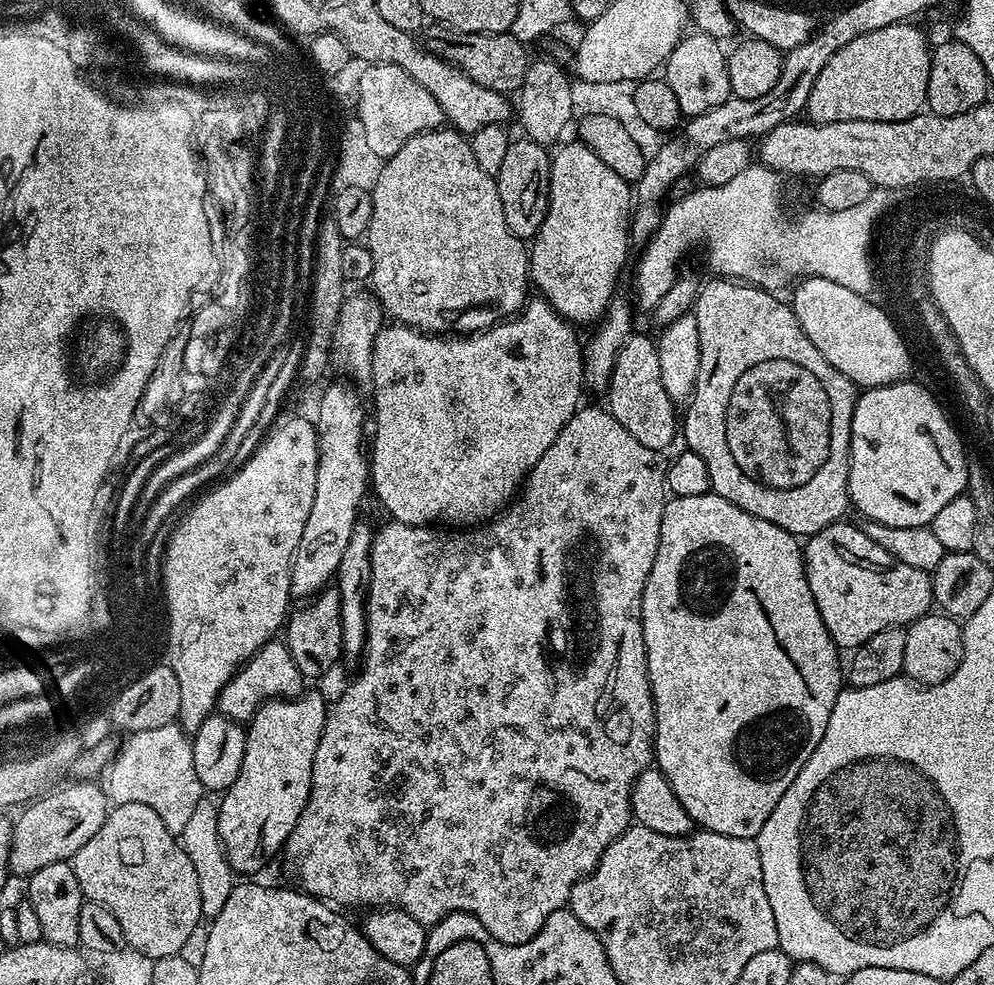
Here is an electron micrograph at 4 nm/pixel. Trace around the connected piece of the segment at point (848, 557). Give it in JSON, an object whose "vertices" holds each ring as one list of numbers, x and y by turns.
{"vertices":[[837,522,818,530,807,537,803,545,804,573,810,582,810,594,814,594,814,602,818,606,818,614,822,614,822,622,836,644,837,649,855,650,860,648,878,630,898,628,913,624,919,616,929,615,933,607,932,582,929,573,914,570,914,566,906,566,899,562,888,562,883,568,880,563,889,559,886,550,870,538,863,527]]}

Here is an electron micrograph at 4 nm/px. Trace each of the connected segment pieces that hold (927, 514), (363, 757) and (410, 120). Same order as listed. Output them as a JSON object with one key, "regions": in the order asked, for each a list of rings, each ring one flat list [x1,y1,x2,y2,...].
{"regions":[[[909,378,900,380,897,384,887,384,877,388,865,388,856,397,854,414,852,415,852,441,850,450,852,457,848,459,848,498,853,509,864,515,865,521,873,520,886,526,922,526,931,525,934,514,946,506,946,502,951,502,953,498,965,495,968,486,967,458,965,455,966,444,960,441,960,436,956,433,954,425,948,421,948,416,944,413,944,408,932,397,932,392,928,388,923,388,920,384,915,384,915,379]],[[607,407,577,408,575,414,562,426,558,438,538,458,538,462,528,474,528,479,522,485,522,491,515,497,514,503,499,518,473,527,471,530,441,530,436,526,422,524,398,524,387,522,381,528,375,529,372,537,372,582,368,591,368,640,364,644,364,655,360,673,349,682,336,705,327,709,324,718,324,733,318,742,318,750,314,750,314,766,312,767,312,785,306,798,306,806,289,834,282,849,284,868,297,880,299,891,308,893,318,900,331,902,336,906,349,904,352,908,363,910,379,910,382,908,400,908,410,918,420,924,431,926,442,918,455,912,469,912,486,930,503,944,525,944,534,939,542,930,546,918,558,909,567,905,574,886,585,876,596,869,596,863,602,858,604,851,633,823,632,818,632,787,638,778,653,763,656,746,656,707,652,701,652,687,648,677,648,659,644,645,644,631,640,621,640,607,644,597,644,587,648,581,650,570,654,566,654,558,658,554,658,542,662,530,662,514,666,503,666,460,655,448,648,448,618,418,614,418]],[[370,64,363,69,356,84,356,110,358,119,366,132,367,143,373,152,387,158,398,154,410,138,423,132,430,132,445,123,444,111,430,95,422,90,406,70,393,64]]]}

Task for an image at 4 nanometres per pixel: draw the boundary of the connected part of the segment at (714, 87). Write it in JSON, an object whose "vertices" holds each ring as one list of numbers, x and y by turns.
{"vertices":[[693,31,676,43,663,65,663,79,667,80,670,90,674,90,678,106,685,117,691,118,711,110,713,106,722,106,722,102,726,102,732,96,728,57,725,49,720,48,723,48,721,41]]}

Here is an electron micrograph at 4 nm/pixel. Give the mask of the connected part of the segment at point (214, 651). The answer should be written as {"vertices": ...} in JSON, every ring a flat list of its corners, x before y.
{"vertices":[[299,414,293,417,293,420,278,425,261,442,256,456,239,465,240,472,233,471,223,482,205,491,183,513,185,516,181,518,180,525,173,530,168,545,162,548,162,579,169,594,166,663,177,674,180,692,178,723,188,734,196,733,202,722,216,712,222,686,230,682,232,675,262,645,277,635,279,628,281,631,285,627,290,615,288,600,292,590,292,559,298,550,302,530,306,530,310,506,314,506,320,454,315,423]]}

